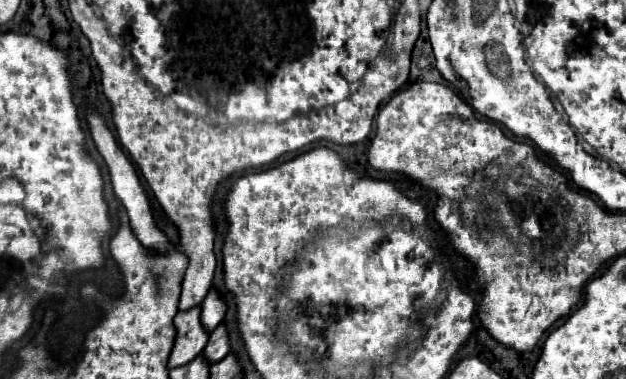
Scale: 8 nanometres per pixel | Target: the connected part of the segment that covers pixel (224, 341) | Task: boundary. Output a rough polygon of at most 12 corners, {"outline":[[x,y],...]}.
{"outline":[[219,325],[203,349],[207,363],[217,363],[229,353],[225,325]]}

